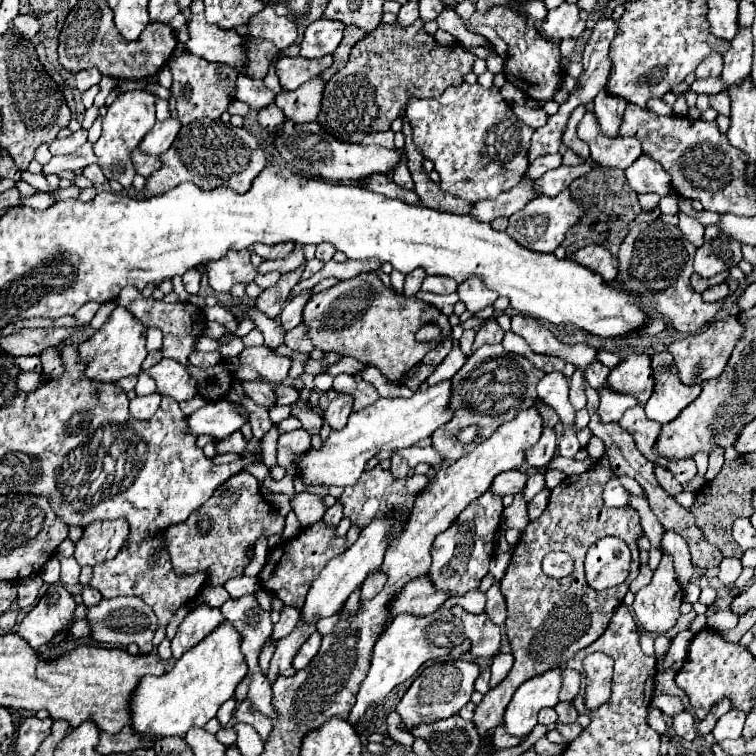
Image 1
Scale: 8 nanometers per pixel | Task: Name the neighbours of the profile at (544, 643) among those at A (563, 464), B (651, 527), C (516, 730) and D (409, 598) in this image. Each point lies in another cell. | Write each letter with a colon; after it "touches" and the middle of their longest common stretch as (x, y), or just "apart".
A: touches (583, 472)
B: touches (640, 519)
C: touches (520, 685)
D: apart

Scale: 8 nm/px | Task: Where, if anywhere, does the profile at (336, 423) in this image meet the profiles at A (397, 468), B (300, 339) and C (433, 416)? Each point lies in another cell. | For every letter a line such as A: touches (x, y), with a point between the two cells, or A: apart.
A: apart
B: apart
C: touches (345, 424)

